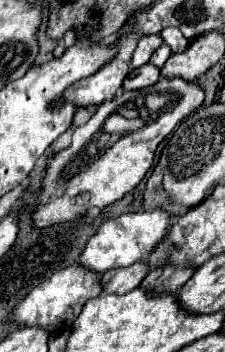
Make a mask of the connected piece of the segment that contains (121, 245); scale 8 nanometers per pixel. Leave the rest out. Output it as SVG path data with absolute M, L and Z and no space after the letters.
M144 210L144 212L124 214L120 218L108 220L88 240L88 244L76 264L90 272L96 272L96 274L104 274L114 268L132 266L134 262L144 260L146 252L150 252L150 248L154 248L154 244L158 240L162 240L162 236L166 236L168 222L170 222L170 216L166 216L166 212L162 212L162 210Z

